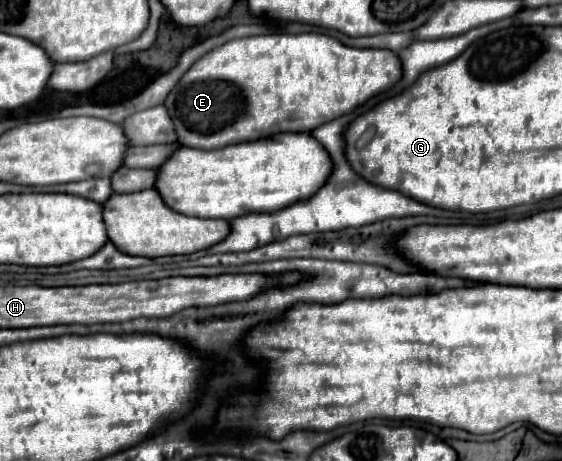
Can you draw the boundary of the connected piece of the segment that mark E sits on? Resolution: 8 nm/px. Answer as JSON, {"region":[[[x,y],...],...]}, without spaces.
{"region":[[[268,34],[268,36],[248,36],[248,38],[238,38],[238,40],[230,40],[214,50],[210,50],[210,54],[204,54],[198,62],[194,62],[194,66],[190,66],[190,70],[180,78],[178,86],[174,86],[174,90],[166,96],[164,106],[166,110],[170,110],[170,118],[174,122],[174,130],[178,134],[178,144],[188,146],[188,148],[202,148],[202,150],[214,150],[214,148],[224,148],[228,144],[238,144],[238,142],[248,142],[248,140],[258,140],[258,138],[268,138],[270,134],[278,134],[278,132],[310,132],[314,128],[318,128],[324,122],[330,122],[338,116],[350,114],[356,106],[360,106],[362,102],[366,102],[368,98],[376,96],[378,92],[386,92],[388,88],[392,88],[402,76],[402,66],[400,60],[394,52],[390,50],[374,50],[374,48],[348,48],[344,44],[340,44],[336,38],[330,38],[326,34]]]}

